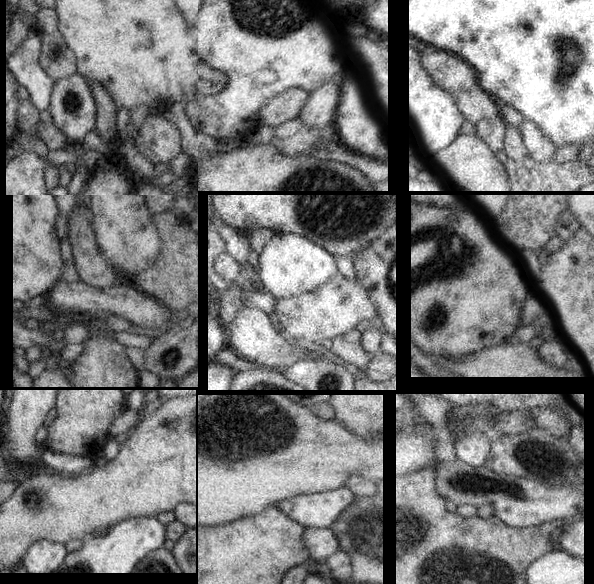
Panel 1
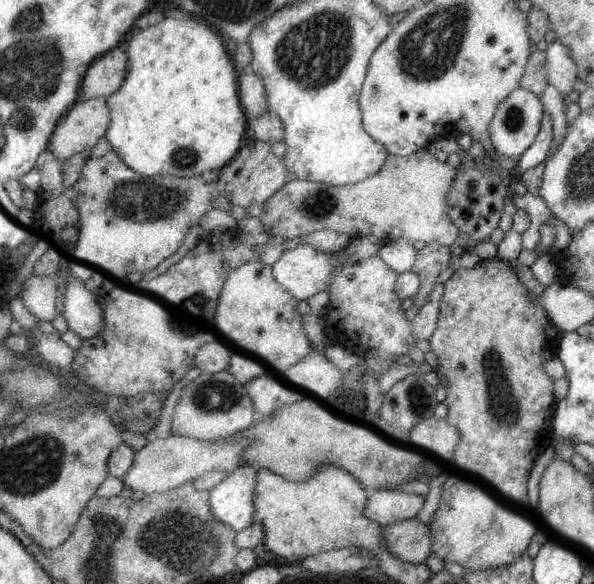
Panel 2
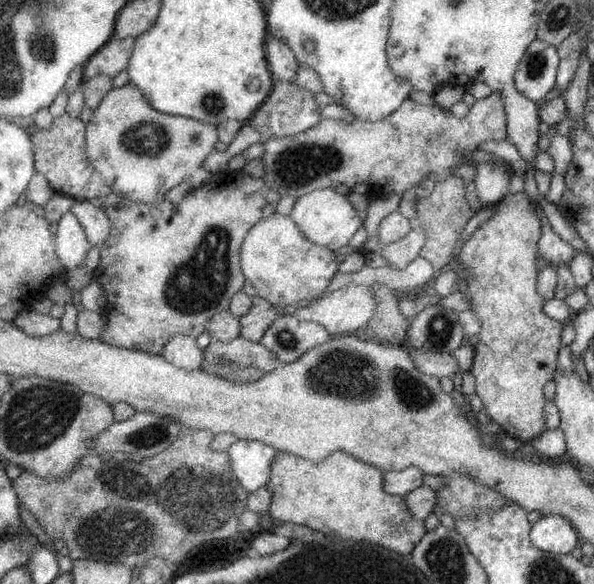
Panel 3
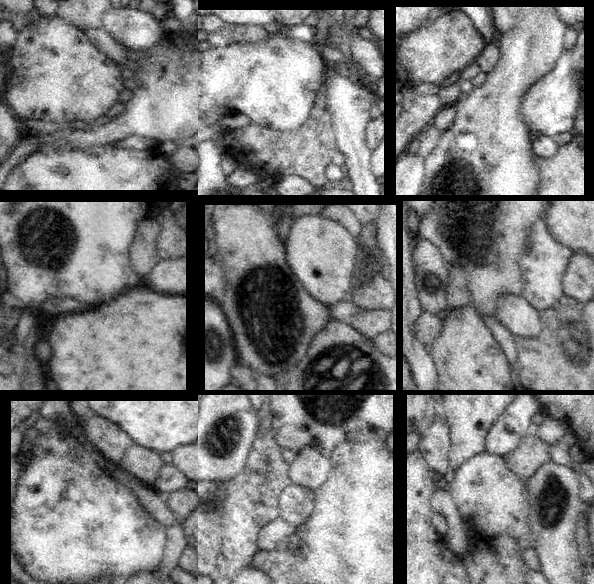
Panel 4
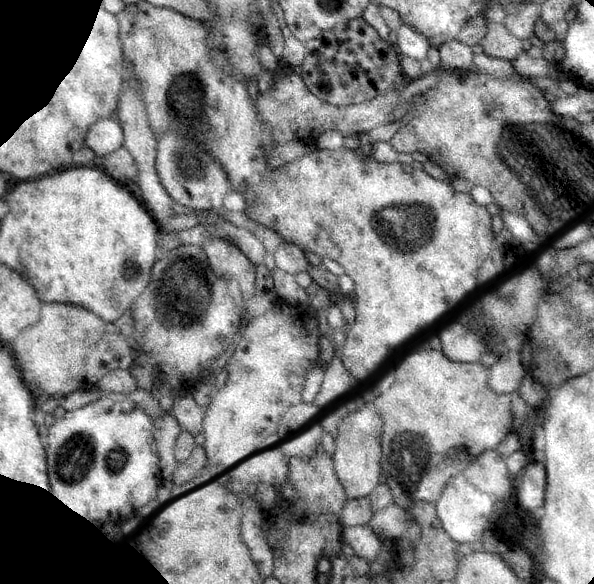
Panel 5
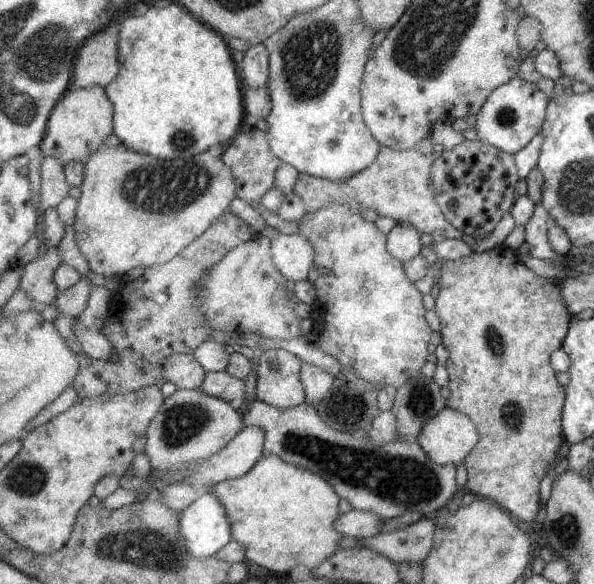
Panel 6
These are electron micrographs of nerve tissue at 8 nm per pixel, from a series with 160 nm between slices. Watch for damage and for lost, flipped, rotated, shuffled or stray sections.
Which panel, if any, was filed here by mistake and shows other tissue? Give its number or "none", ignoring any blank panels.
none

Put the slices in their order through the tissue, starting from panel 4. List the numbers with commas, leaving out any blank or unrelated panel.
4, 1, 3, 2, 6, 5

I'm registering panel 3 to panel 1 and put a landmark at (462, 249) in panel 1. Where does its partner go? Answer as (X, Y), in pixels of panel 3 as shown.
(170, 228)

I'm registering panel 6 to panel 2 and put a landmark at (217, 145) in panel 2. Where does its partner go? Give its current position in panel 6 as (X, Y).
(225, 131)

